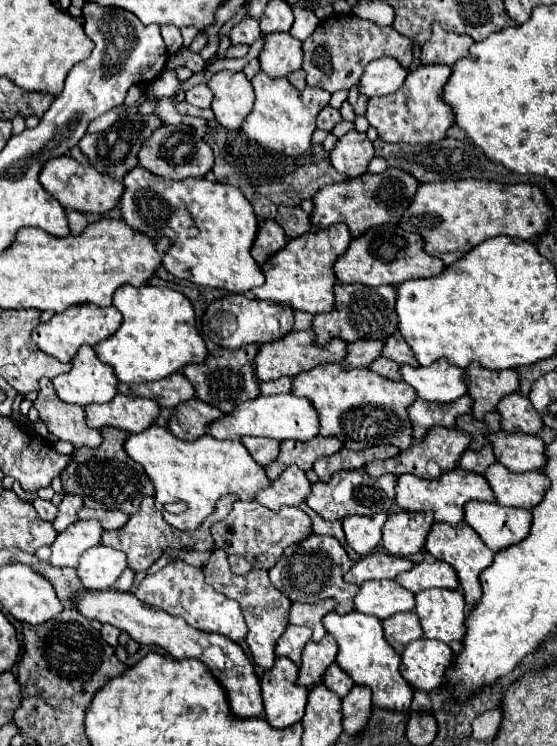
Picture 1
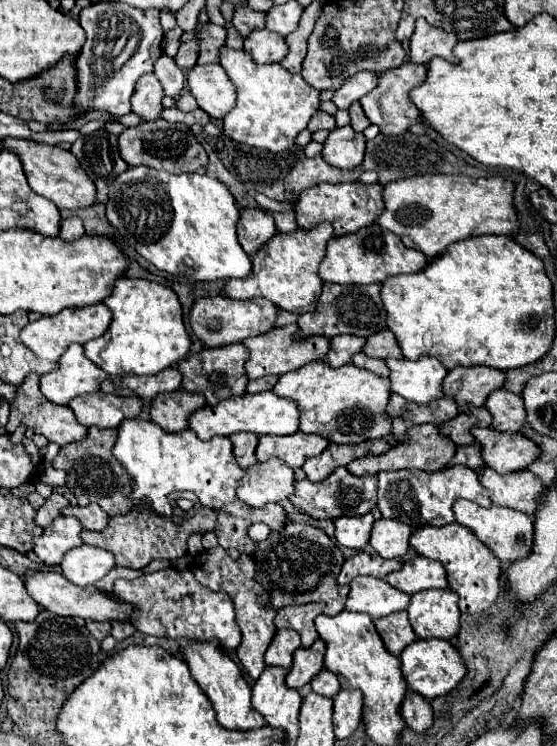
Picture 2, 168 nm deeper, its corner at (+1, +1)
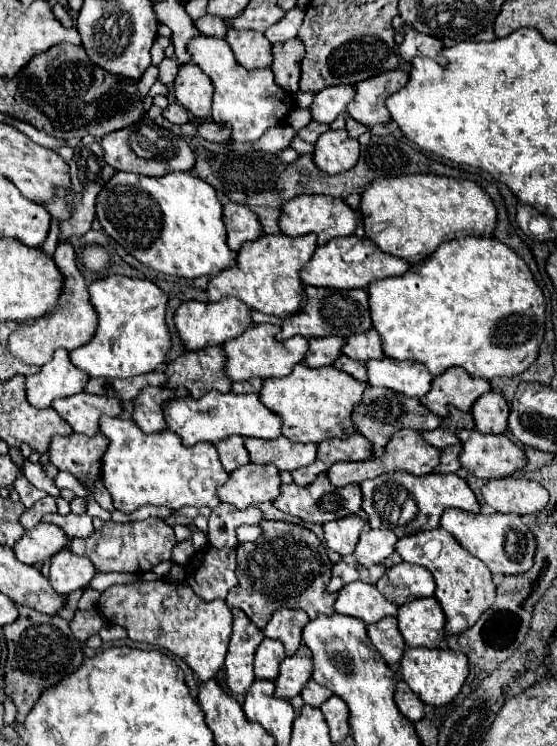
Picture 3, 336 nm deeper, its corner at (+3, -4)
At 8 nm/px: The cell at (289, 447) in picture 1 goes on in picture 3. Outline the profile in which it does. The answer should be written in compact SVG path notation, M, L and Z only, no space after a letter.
M283 435L277 439L271 439L271 441L247 437L245 449L249 451L253 463L275 465L279 471L295 471L299 467L311 465L317 457L317 445L293 443Z

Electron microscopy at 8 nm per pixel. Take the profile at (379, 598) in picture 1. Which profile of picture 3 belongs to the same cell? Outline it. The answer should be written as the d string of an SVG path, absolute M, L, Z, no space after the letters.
M363 581L347 583L335 601L335 613L351 615L363 619L367 625L377 623L387 615L397 615L397 607L387 601L375 585L367 585Z

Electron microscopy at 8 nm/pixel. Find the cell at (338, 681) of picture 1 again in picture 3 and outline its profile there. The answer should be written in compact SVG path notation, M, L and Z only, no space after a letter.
M313 679L307 681L307 685L303 687L301 691L301 697L305 701L305 705L311 705L311 707L321 707L329 697L331 697L331 691L319 683L315 683Z

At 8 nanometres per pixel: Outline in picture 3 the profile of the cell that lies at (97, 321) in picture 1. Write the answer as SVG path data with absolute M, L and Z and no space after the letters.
M67 241L59 243L53 259L55 259L55 265L59 267L59 271L63 275L63 293L57 299L57 305L49 313L45 313L43 317L33 321L31 325L21 323L15 329L15 333L9 335L9 341L7 341L7 349L11 351L13 357L25 361L27 365L37 365L37 367L45 365L53 357L53 351L59 349L59 347L63 347L67 351L73 351L73 349L89 343L93 333L95 333L95 327L97 327L97 313L89 305L87 285L85 285L85 279L83 279L81 271L77 269L73 245L67 243Z

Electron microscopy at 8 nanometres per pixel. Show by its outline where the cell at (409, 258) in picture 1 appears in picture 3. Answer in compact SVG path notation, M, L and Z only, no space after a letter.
M355 235L351 237L337 237L325 245L319 245L313 253L313 257L309 259L309 263L305 263L305 267L299 271L299 279L305 285L313 285L313 287L335 287L335 289L367 289L371 281L375 279L385 279L385 277L395 277L395 275L403 275L405 271L409 271L409 263L405 263L399 257L393 257L389 253L383 253L373 241L359 239Z

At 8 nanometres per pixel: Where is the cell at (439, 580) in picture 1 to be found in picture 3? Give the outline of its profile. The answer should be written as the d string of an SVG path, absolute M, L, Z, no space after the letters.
M403 561L387 569L375 587L385 599L401 607L411 599L431 597L435 591L435 581L429 569Z

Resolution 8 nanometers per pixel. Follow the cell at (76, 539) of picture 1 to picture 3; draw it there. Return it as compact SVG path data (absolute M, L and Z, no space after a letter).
M37 523L37 527L25 531L25 535L17 541L17 547L13 547L13 553L21 563L33 565L61 551L67 541L67 535L59 527L49 523Z

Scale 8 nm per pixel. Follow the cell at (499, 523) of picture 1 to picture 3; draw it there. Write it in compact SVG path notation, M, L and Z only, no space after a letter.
M457 509L445 511L441 515L441 527L451 533L457 543L461 543L463 549L467 549L471 555L481 559L491 573L503 573L503 575L521 575L533 567L533 551L535 551L535 537L529 531L529 527L521 521L519 515L505 515L505 513L489 513L489 515L475 515L465 513Z

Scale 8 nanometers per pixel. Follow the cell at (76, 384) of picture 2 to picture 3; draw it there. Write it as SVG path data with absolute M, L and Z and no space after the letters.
M57 349L39 373L25 379L27 401L37 409L47 409L59 397L81 393L89 375L69 361L69 351Z

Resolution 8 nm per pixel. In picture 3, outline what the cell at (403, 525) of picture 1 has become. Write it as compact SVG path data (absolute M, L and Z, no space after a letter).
M365 527L363 533L359 535L359 543L355 547L355 559L363 567L383 563L391 553L397 543L397 537L389 529L369 529Z

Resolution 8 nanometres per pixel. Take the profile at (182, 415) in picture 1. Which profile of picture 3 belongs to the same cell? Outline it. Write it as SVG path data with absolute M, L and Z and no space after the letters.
M145 387L133 401L133 421L145 433L159 433L167 429L163 419L163 405L177 397L177 391L167 387Z

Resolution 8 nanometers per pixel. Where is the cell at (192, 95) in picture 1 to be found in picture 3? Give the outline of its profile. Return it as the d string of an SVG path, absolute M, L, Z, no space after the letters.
M171 103L171 105L167 105L167 107L163 109L163 117L165 117L167 121L175 123L175 125L183 125L183 123L189 121L187 111L185 111L179 103Z

